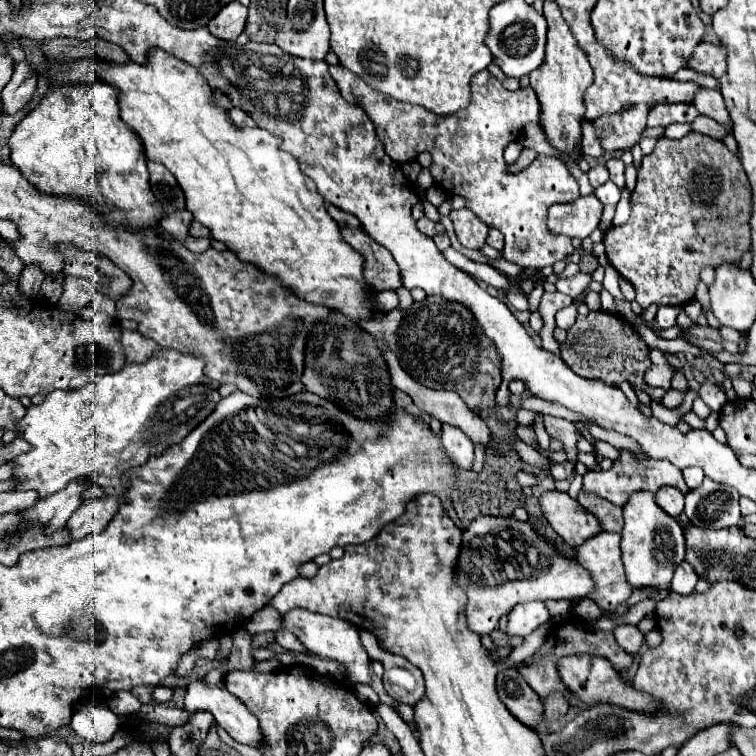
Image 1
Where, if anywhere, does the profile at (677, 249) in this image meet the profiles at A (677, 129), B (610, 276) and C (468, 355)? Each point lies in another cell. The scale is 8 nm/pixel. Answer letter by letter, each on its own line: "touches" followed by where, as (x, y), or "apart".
A: touches (678, 138)
B: touches (615, 269)
C: apart

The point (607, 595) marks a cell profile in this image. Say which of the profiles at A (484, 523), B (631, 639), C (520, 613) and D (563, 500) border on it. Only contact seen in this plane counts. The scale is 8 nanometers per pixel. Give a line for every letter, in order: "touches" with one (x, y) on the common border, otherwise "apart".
A: touches (589, 572)
B: apart
C: apart
D: touches (587, 539)

